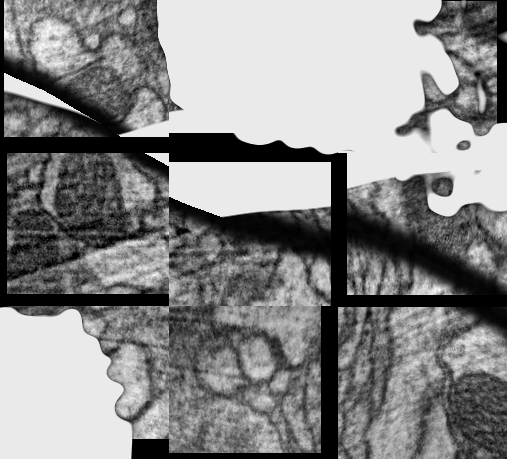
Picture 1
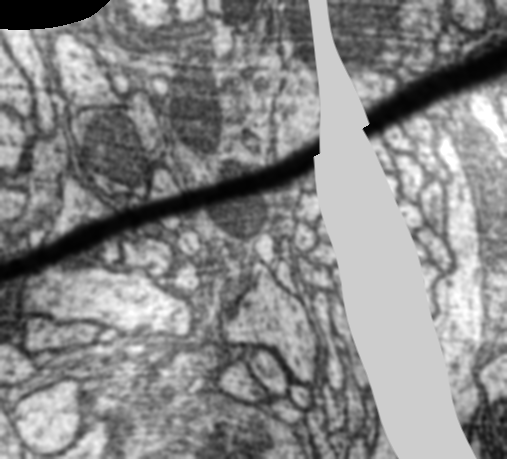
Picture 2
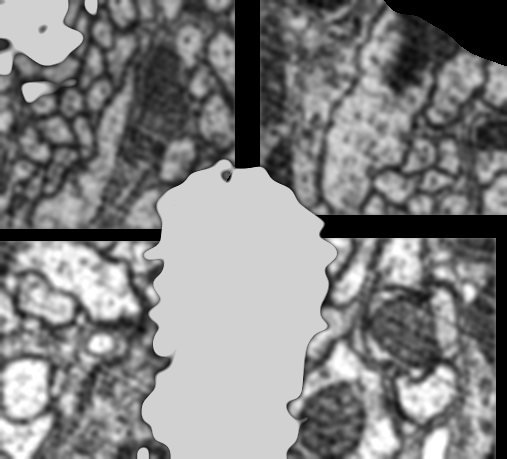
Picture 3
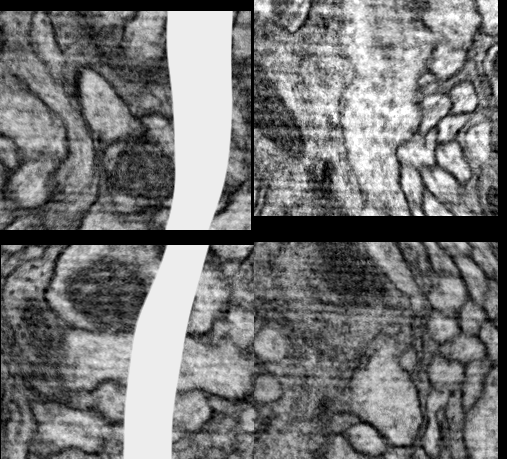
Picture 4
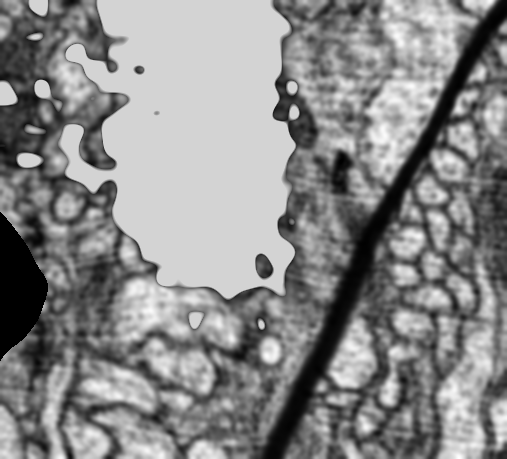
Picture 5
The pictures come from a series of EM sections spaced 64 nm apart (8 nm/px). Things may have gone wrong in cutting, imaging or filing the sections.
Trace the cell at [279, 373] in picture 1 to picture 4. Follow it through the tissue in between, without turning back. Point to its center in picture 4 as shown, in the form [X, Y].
[395, 456]

